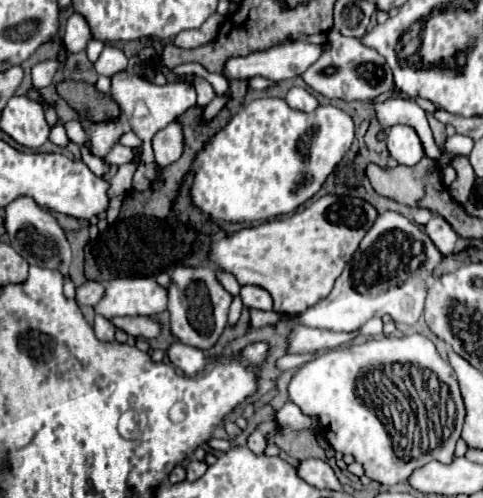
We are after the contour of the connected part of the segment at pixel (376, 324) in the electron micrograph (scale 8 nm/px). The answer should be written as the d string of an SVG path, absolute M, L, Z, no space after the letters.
M371 319L361 327L361 333L367 337L377 337L383 333L383 323L379 319Z

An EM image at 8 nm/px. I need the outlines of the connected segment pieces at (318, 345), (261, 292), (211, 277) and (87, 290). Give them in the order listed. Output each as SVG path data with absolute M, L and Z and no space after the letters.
M295 327L291 333L291 343L289 343L289 353L309 353L309 351L325 351L325 349L335 349L343 343L358 336L360 331L352 333L333 333L325 329L309 329L309 327Z
M241 287L239 297L243 299L243 305L249 309L263 309L269 311L273 301L271 295L263 287Z
M203 263L203 267L175 267L171 271L171 287L169 287L169 313L171 313L171 333L185 345L197 347L201 351L211 351L225 325L227 313L231 305L231 295L221 287L215 277L213 263Z
M85 281L83 285L77 287L77 303L79 305L95 305L99 299L103 297L103 285L97 283L97 281Z

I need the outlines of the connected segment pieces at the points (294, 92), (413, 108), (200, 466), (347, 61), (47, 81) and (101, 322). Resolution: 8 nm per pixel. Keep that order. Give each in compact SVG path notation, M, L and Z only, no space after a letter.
M303 87L289 89L285 101L287 101L287 105L291 109L297 109L297 111L313 111L319 105L317 99L307 89L303 89Z
M387 99L383 103L373 103L373 107L375 107L379 123L383 127L391 127L395 123L403 123L403 125L413 127L421 139L425 157L439 159L441 149L431 133L427 113L413 99Z
M193 459L189 463L189 467L187 467L187 479L189 481L197 481L197 479L201 479L201 475L205 475L205 471L207 471L207 463Z
M337 29L329 31L329 49L325 49L323 55L301 73L301 79L323 97L343 101L371 101L373 97L387 93L393 83L389 65L377 55L377 51L365 47L359 37L345 37Z
M43 61L43 63L37 63L31 71L31 79L33 79L33 87L35 89L43 89L43 87L49 87L53 83L53 75L59 67L59 61Z
M97 315L93 327L95 327L97 339L101 339L101 341L113 341L115 339L115 327L113 327L113 323L109 323L107 317Z

